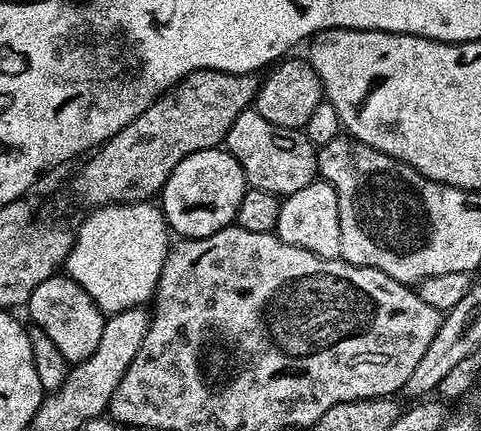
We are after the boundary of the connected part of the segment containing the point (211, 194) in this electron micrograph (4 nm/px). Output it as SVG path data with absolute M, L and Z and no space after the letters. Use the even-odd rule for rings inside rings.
M225 148L193 152L193 156L185 156L185 160L181 160L177 164L177 168L173 168L169 180L162 188L161 199L163 198L163 202L161 201L161 209L163 218L167 221L170 233L172 235L179 234L175 236L180 239L213 236L213 232L224 230L225 227L236 221L243 193L248 188L243 169Z

